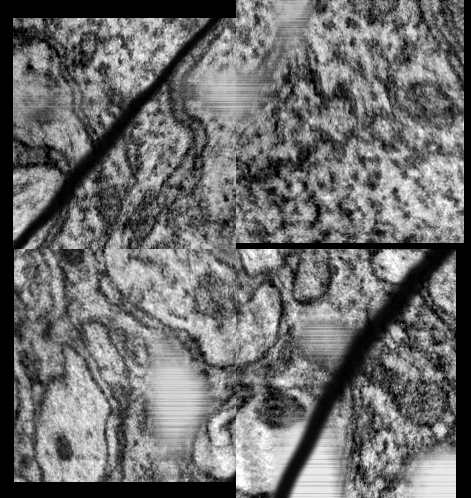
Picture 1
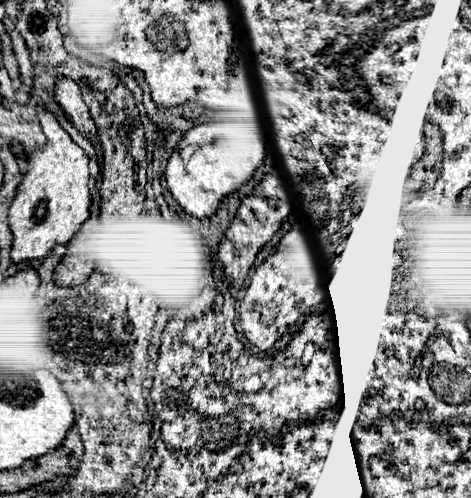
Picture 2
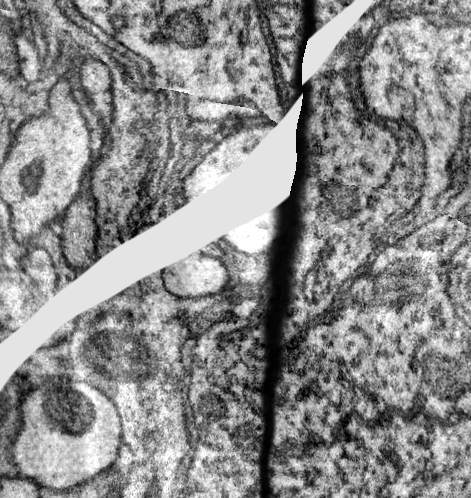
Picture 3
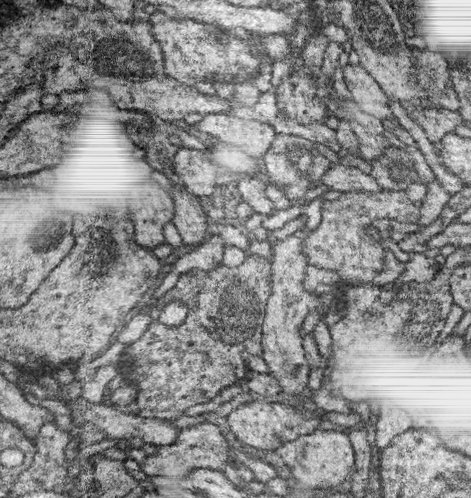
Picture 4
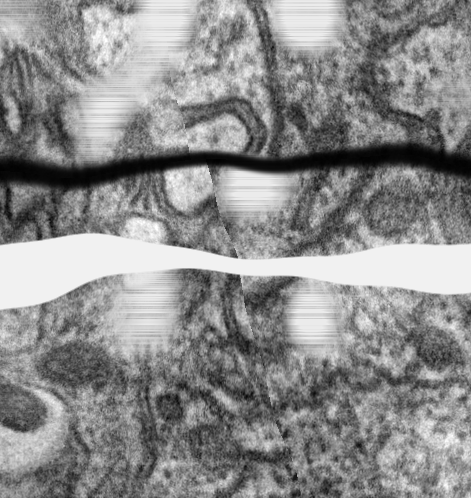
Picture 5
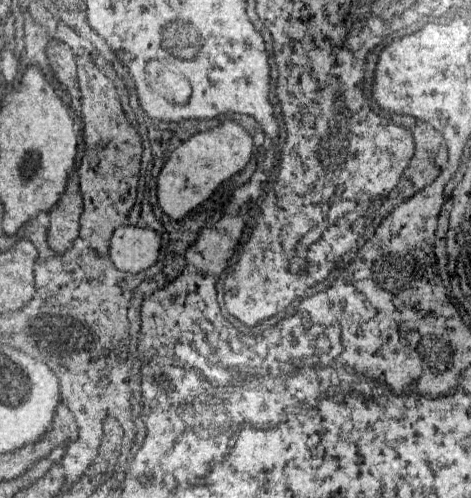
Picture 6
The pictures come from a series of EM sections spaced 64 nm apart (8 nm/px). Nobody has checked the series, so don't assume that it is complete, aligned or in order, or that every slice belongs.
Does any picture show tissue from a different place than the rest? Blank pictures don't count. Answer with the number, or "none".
4

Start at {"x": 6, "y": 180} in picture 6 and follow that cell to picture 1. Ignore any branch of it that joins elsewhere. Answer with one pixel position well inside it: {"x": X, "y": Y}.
{"x": 72, "y": 443}

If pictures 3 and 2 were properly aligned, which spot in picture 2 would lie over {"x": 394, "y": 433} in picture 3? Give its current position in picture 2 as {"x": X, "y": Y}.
{"x": 392, "y": 434}

